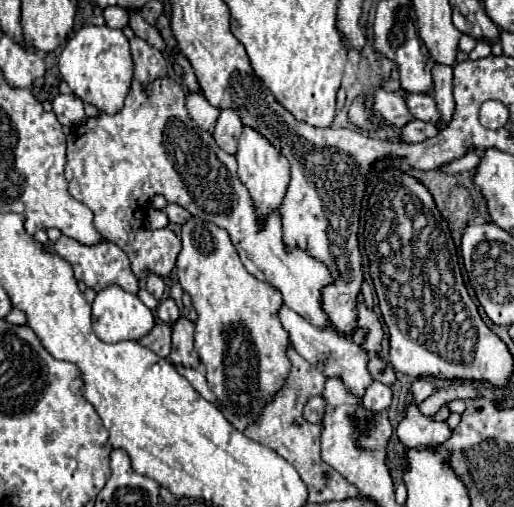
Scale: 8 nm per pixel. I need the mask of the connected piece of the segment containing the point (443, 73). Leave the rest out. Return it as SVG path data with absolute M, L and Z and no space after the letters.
M436 67L432 75L434 75L434 101L440 111L440 123L436 127L444 129L452 121L456 109L452 97L452 67Z

